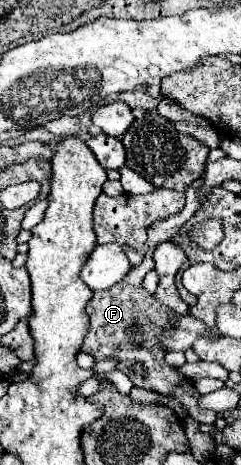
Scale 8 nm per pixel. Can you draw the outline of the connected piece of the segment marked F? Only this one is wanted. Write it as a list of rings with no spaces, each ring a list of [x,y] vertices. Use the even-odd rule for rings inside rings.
[[[201,178],[199,182],[195,182],[195,184],[191,184],[191,188],[187,190],[187,204],[185,204],[185,210],[183,210],[181,214],[169,216],[167,220],[161,220],[159,224],[149,226],[149,230],[147,230],[147,234],[149,234],[149,238],[147,238],[149,250],[147,250],[143,262],[141,262],[139,266],[131,268],[131,272],[127,274],[127,278],[121,280],[119,284],[115,284],[113,288],[93,292],[93,298],[91,298],[89,304],[87,304],[90,326],[84,338],[81,351],[95,356],[97,362],[107,358],[117,359],[119,362],[118,369],[121,370],[121,372],[125,372],[125,374],[135,382],[135,386],[147,388],[147,390],[155,390],[155,392],[159,392],[159,394],[163,394],[163,396],[171,396],[171,398],[179,400],[179,402],[187,408],[189,416],[193,416],[197,422],[201,422],[201,424],[213,424],[215,418],[217,418],[217,414],[215,414],[215,412],[203,412],[203,410],[197,406],[199,394],[197,394],[195,386],[191,384],[191,380],[187,380],[185,376],[177,374],[175,368],[167,366],[165,360],[163,360],[167,350],[163,350],[163,348],[160,347],[161,332],[173,326],[173,323],[178,318],[177,314],[171,312],[171,310],[167,310],[161,302],[157,302],[157,300],[155,300],[147,290],[143,290],[143,286],[141,286],[145,274],[147,274],[149,270],[155,268],[155,262],[153,262],[153,250],[155,250],[155,246],[157,246],[159,242],[167,240],[167,238],[173,238],[173,236],[181,230],[181,226],[197,212],[197,208],[199,208],[197,188],[199,188],[201,184],[203,184],[203,178]],[[133,325],[142,326],[144,342],[141,346],[133,346],[133,344],[129,342],[129,334],[131,334],[131,327]],[[133,364],[141,364],[143,370],[145,370],[147,374],[145,374],[145,376],[133,374],[133,368],[131,368]]]

